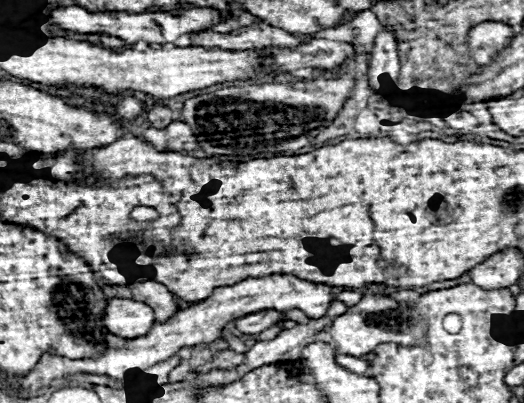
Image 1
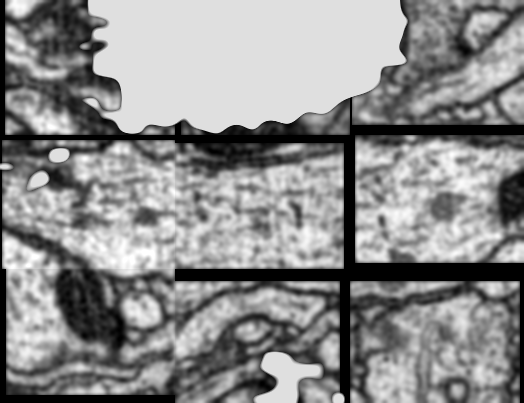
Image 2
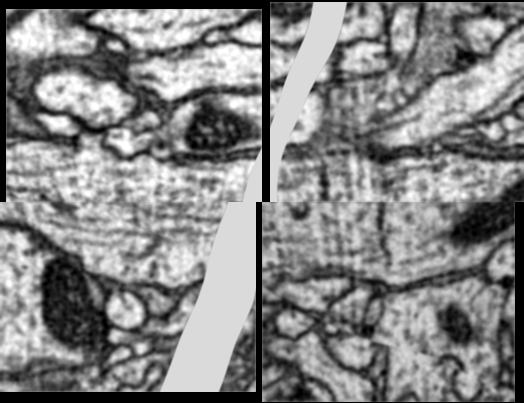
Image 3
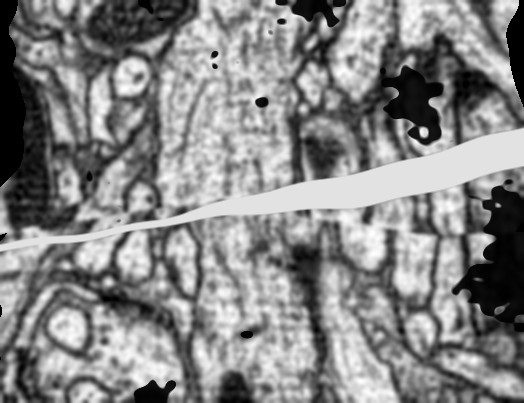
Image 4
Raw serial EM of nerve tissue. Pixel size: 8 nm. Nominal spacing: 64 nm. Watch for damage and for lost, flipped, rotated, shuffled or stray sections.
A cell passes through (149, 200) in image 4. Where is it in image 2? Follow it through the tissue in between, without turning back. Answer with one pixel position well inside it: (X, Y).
(250, 332)

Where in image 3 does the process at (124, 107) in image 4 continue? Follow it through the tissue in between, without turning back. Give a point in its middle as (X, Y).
(159, 305)

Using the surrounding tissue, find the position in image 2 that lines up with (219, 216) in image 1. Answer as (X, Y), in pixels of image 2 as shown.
(213, 224)

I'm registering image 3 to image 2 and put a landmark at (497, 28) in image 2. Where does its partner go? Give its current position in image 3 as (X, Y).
(508, 39)

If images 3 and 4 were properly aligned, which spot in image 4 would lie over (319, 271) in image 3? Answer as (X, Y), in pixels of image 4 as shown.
(203, 255)

